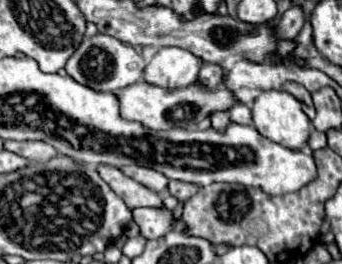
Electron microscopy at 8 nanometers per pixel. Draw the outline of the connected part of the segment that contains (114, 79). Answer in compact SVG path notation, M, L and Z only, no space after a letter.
M96 33L94 37L84 37L80 47L68 59L66 73L74 81L78 81L94 91L116 91L116 89L122 89L122 87L128 87L128 85L140 81L144 67L146 67L144 57L140 53L136 53L132 45L122 43L110 35Z

